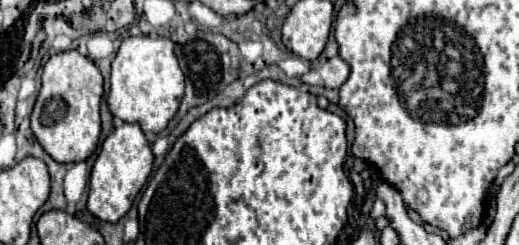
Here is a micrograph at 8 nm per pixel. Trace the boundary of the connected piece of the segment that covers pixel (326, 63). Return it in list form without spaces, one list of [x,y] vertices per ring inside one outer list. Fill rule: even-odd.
[[[318,58],[311,62],[307,74],[301,76],[305,84],[319,84],[325,88],[339,88],[349,78],[349,64],[341,58]]]

